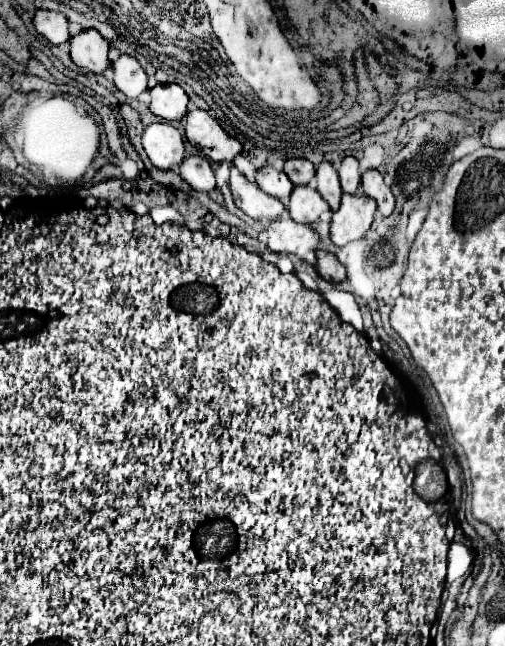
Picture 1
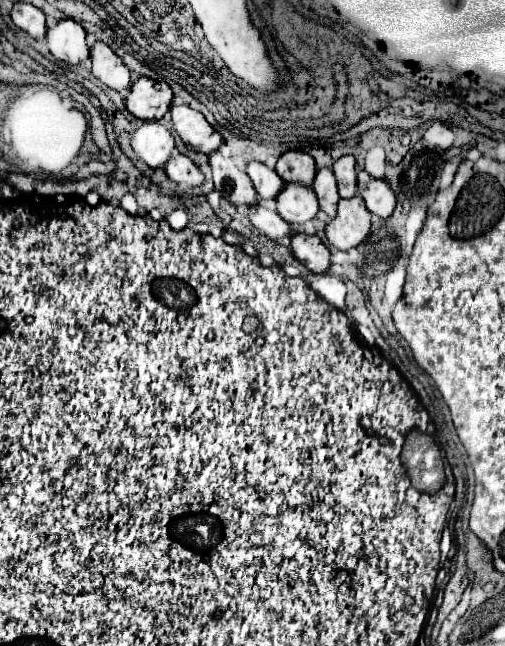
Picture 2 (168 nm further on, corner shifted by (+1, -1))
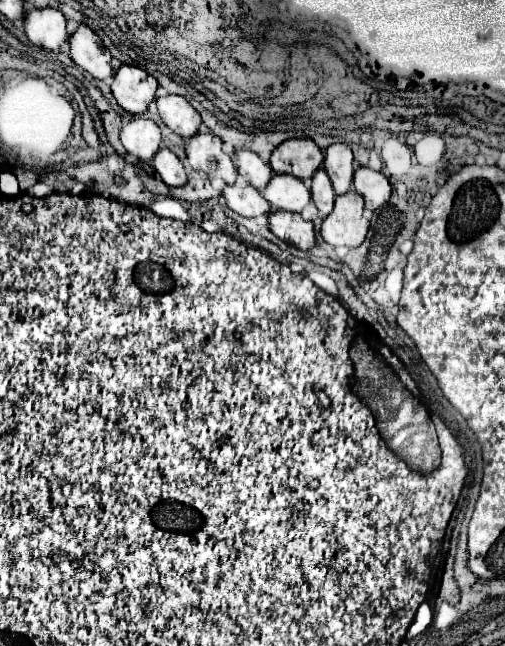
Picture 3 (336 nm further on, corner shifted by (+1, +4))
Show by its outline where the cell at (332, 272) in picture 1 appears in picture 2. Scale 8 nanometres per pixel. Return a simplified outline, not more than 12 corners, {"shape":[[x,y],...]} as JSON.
{"shape":[[292,235],[292,253],[312,273],[330,271],[330,251],[314,235]]}

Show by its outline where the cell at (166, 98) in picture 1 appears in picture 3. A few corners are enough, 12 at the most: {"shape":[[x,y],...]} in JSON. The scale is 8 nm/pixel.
{"shape":[[122,64],[110,84],[130,114],[146,112],[158,82],[136,66]]}

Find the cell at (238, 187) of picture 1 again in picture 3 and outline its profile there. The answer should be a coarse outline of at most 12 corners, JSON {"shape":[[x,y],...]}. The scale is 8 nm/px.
{"shape":[[198,132],[184,144],[194,170],[234,184],[236,166],[222,140]]}

